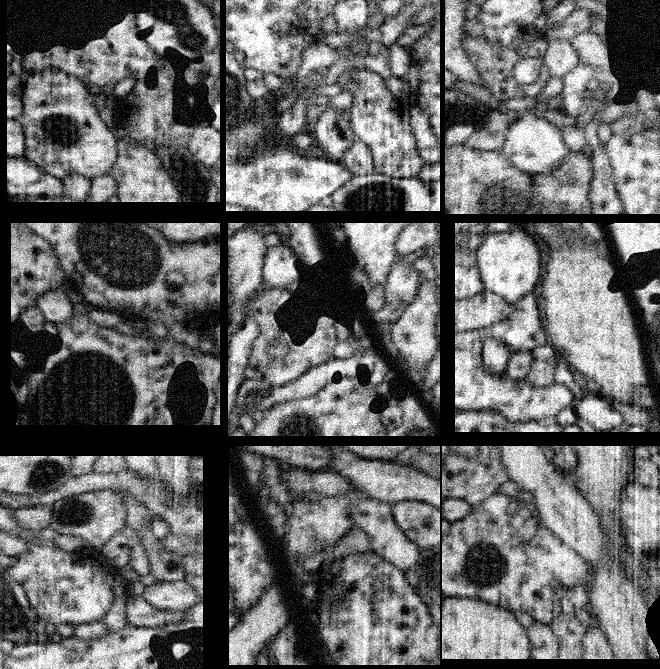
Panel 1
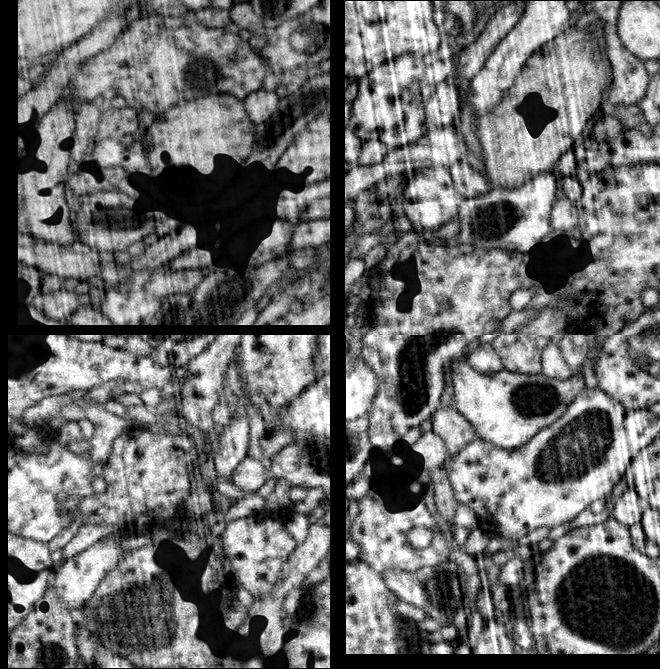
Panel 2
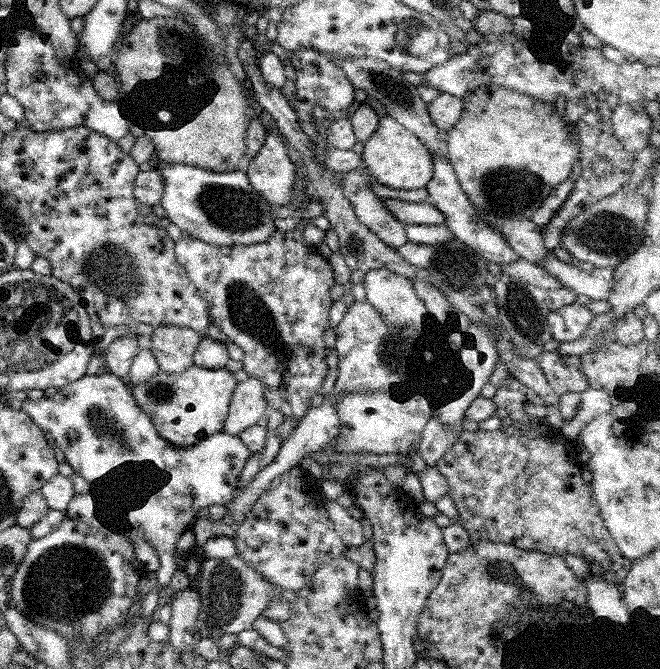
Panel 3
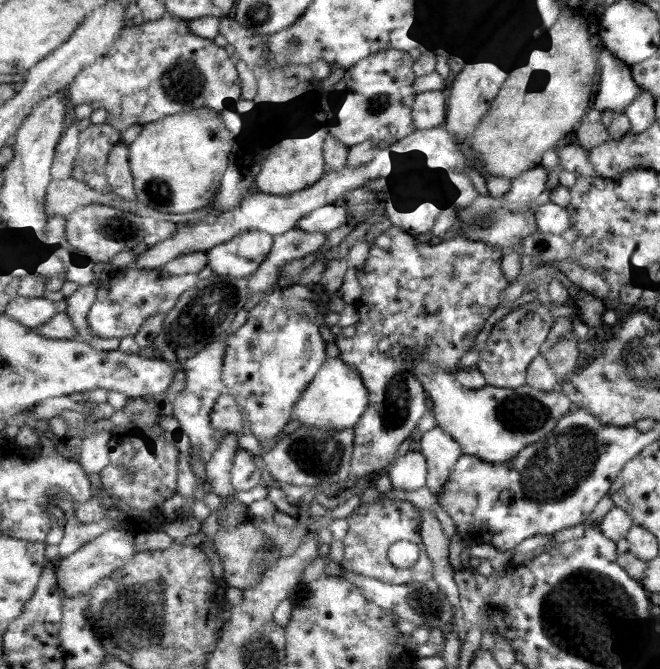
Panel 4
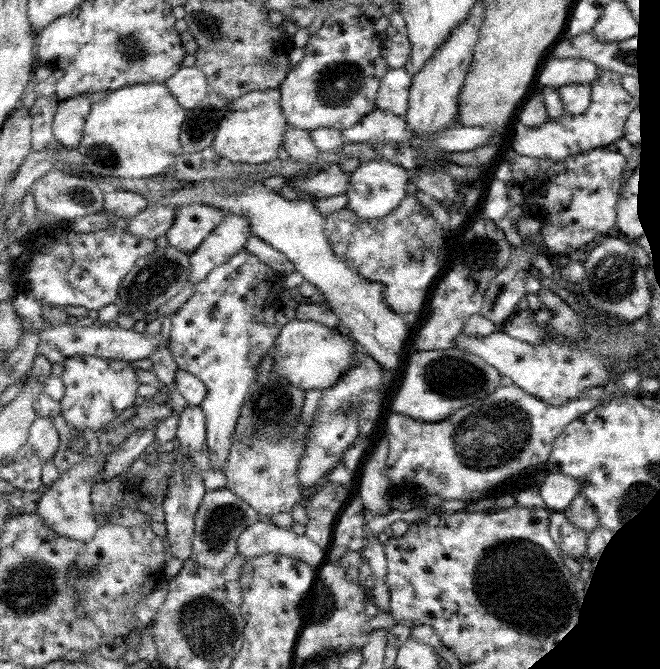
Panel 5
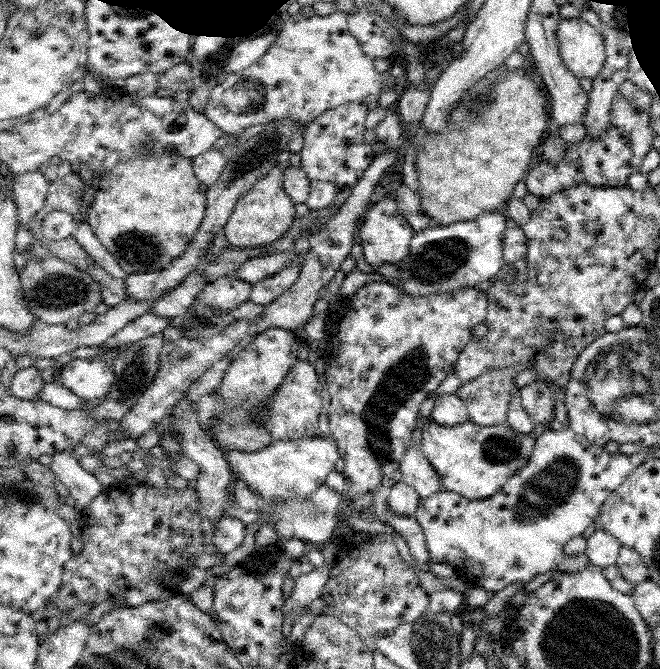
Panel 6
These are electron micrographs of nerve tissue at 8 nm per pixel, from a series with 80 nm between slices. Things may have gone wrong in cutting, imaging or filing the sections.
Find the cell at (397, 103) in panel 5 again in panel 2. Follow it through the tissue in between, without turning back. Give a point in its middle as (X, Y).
(444, 107)

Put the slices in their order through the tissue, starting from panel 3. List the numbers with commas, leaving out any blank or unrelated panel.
3, 6, 2, 4, 1, 5

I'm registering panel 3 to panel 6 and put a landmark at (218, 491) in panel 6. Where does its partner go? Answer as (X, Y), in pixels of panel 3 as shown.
(441, 435)

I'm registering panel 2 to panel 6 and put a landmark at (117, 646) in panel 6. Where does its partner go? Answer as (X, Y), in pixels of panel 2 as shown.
(128, 584)

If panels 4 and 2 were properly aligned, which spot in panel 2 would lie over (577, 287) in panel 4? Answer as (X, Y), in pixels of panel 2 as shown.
(592, 288)

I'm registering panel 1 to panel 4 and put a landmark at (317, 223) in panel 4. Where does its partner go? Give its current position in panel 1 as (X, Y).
(342, 489)

